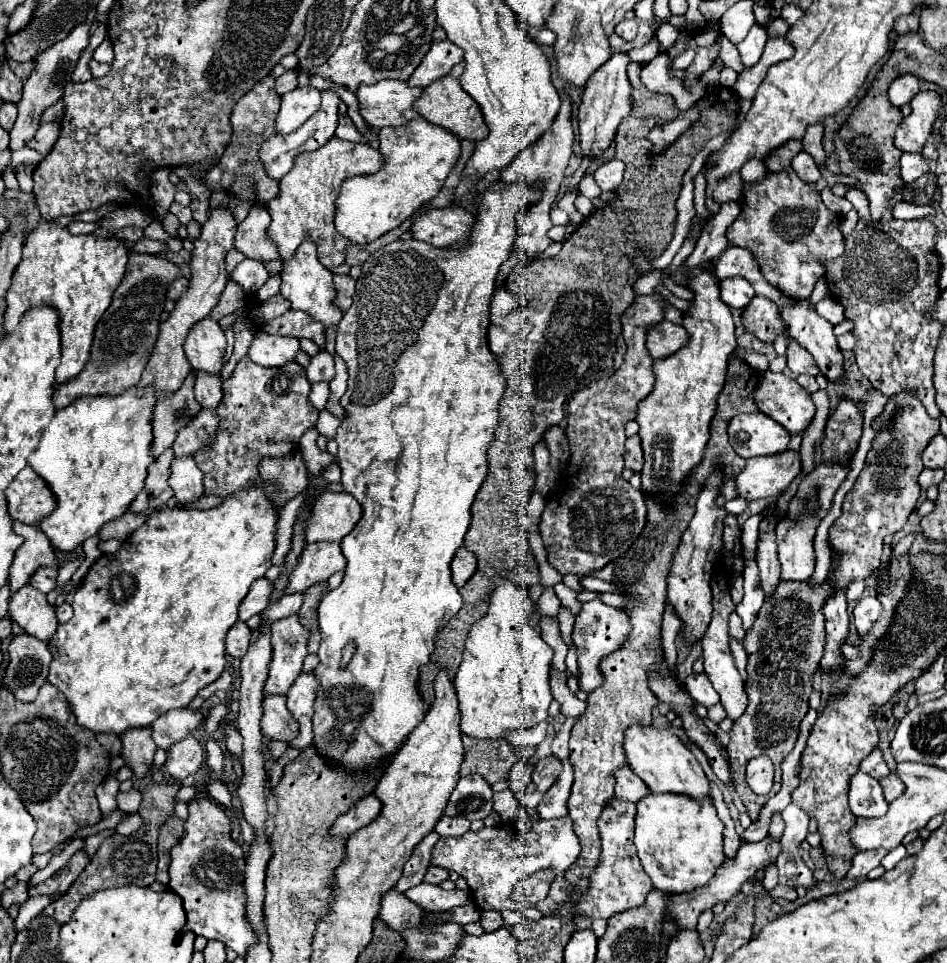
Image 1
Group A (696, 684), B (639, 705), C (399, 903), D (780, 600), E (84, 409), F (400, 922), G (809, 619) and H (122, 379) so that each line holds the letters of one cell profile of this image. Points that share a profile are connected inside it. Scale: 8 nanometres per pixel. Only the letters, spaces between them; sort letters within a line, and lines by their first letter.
A
B
C F
D G
E
H

